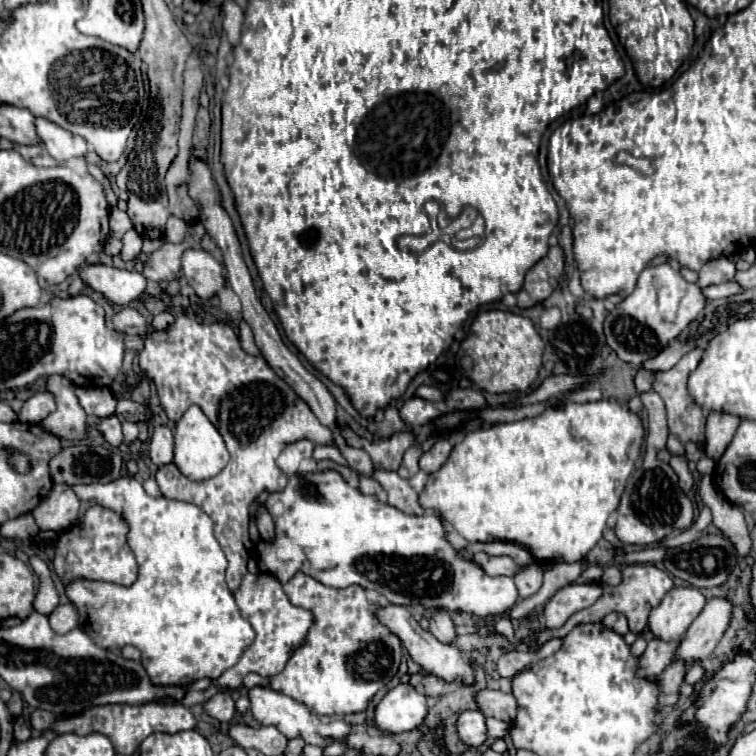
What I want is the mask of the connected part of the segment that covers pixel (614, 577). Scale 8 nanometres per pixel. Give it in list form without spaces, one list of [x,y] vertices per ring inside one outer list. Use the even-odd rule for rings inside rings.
[[[610,566],[610,568],[606,568],[604,574],[602,574],[602,584],[616,586],[620,580],[622,580],[622,576],[620,576],[620,568],[618,568],[618,566]]]

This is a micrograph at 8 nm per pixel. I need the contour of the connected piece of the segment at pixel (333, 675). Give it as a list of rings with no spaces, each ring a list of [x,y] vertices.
[[[296,572],[294,578],[284,584],[284,592],[294,606],[310,610],[314,622],[304,644],[292,652],[280,674],[272,678],[247,674],[243,679],[244,687],[270,686],[316,714],[346,716],[364,712],[372,696],[398,672],[402,658],[400,638],[394,636],[376,616],[380,612],[380,604],[370,602],[362,586],[336,590],[324,586],[312,576],[306,576],[304,572]]]

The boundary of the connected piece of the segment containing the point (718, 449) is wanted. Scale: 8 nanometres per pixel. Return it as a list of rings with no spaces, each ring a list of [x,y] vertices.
[[[710,412],[706,422],[706,444],[704,452],[714,462],[720,460],[724,450],[728,448],[736,428],[740,424],[740,418],[734,414],[722,414],[722,412]]]

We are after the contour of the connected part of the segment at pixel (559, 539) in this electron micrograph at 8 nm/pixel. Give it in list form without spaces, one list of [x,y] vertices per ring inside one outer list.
[[[598,400],[598,402],[584,402],[584,404],[566,404],[562,408],[548,408],[546,412],[542,412],[536,418],[526,418],[526,420],[518,420],[512,424],[494,424],[488,428],[478,428],[472,430],[464,436],[462,442],[458,442],[448,460],[442,464],[440,470],[436,470],[432,474],[432,480],[428,478],[426,490],[420,494],[420,506],[422,508],[430,508],[440,512],[452,526],[454,530],[466,538],[468,542],[490,542],[490,540],[506,540],[506,542],[514,542],[520,544],[524,548],[528,548],[528,552],[534,556],[536,562],[540,564],[550,564],[550,562],[578,562],[582,560],[602,538],[604,526],[608,516],[614,512],[614,508],[620,502],[620,496],[626,488],[626,480],[634,470],[636,460],[640,458],[640,446],[644,440],[644,430],[640,424],[640,418],[636,414],[632,414],[628,408],[620,406],[616,400]]]

